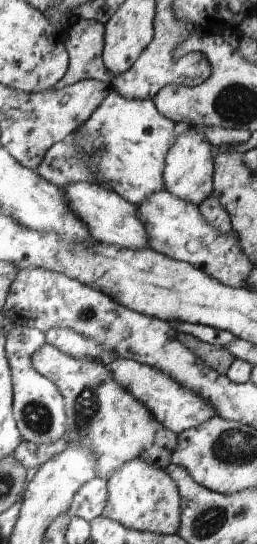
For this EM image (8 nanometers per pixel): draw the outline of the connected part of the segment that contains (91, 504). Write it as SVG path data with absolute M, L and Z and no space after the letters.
M95 477L87 481L76 492L70 504L68 512L73 517L81 517L91 522L95 517L102 514L108 499L108 481L105 478Z

